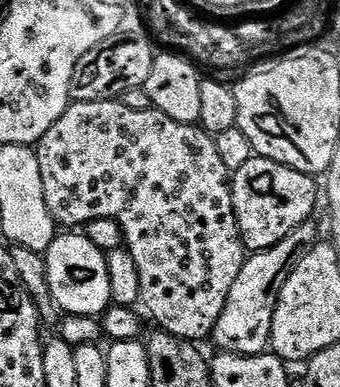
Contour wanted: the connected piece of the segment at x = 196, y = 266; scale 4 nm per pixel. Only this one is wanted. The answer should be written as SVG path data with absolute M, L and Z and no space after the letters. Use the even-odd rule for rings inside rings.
M118 98L71 103L69 110L56 121L52 130L48 130L48 134L44 134L38 141L36 151L40 162L40 178L44 182L44 202L48 202L48 210L54 215L55 224L66 230L74 230L96 218L117 220L124 233L125 247L130 249L132 258L136 258L136 270L140 270L141 307L150 311L151 318L158 323L155 325L161 331L195 342L202 342L205 336L206 339L213 337L216 322L224 310L224 302L228 302L228 290L232 290L232 282L236 282L236 277L240 275L248 253L263 252L288 238L288 234L292 234L313 217L310 215L313 214L318 200L320 204L320 184L315 177L257 154L245 166L240 166L240 170L232 176L228 166L224 166L224 161L220 159L220 150L216 150L214 137L198 124L176 122L155 107L148 110L128 110L128 106L124 106Z

